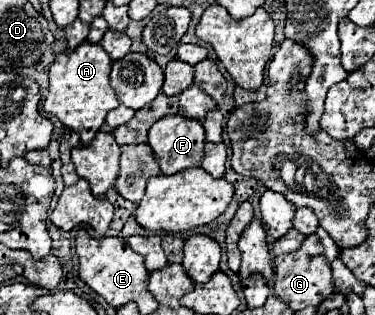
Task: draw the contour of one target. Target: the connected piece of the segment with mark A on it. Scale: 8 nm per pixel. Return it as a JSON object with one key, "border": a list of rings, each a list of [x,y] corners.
{"border":[[[83,42],[81,46],[77,46],[77,50],[57,54],[49,68],[49,92],[43,102],[43,110],[59,118],[63,126],[79,132],[83,146],[91,144],[97,130],[103,126],[107,112],[119,106],[117,94],[113,94],[113,88],[109,84],[111,64],[113,60],[109,58],[109,54],[105,54],[103,46]]]}

